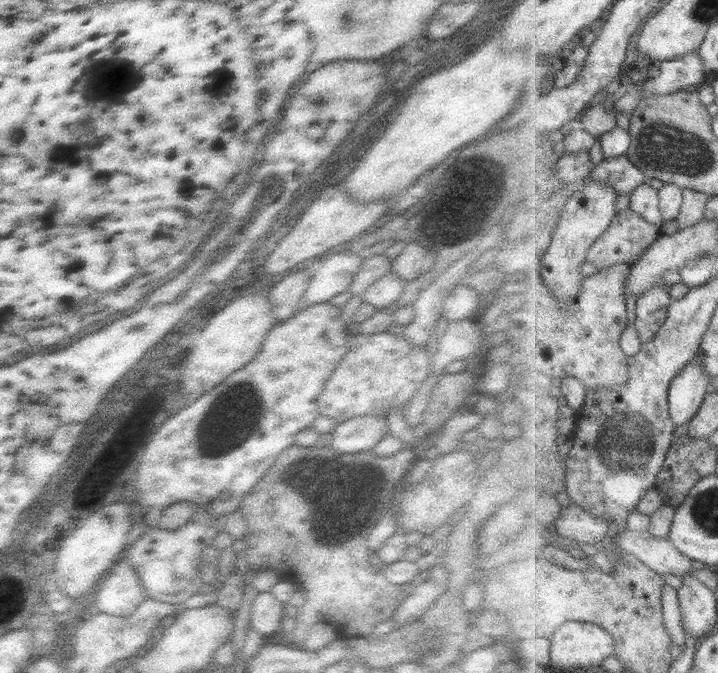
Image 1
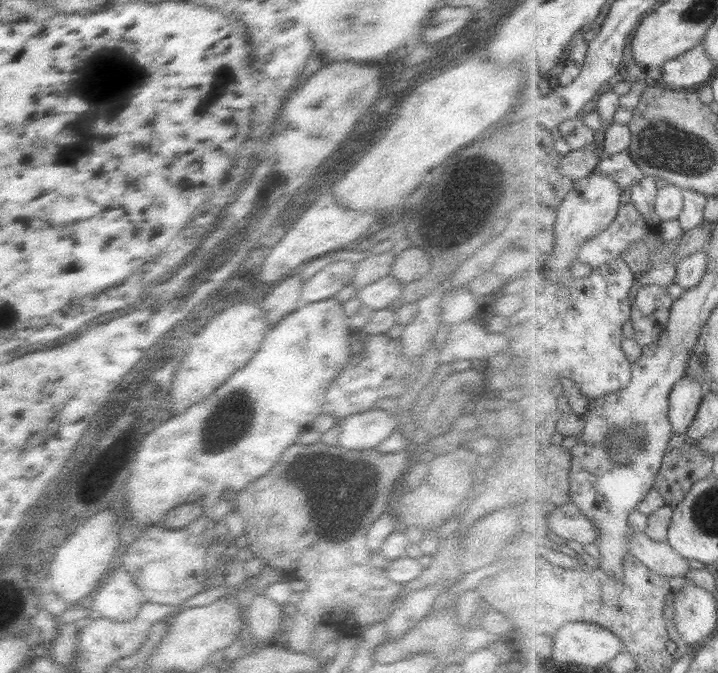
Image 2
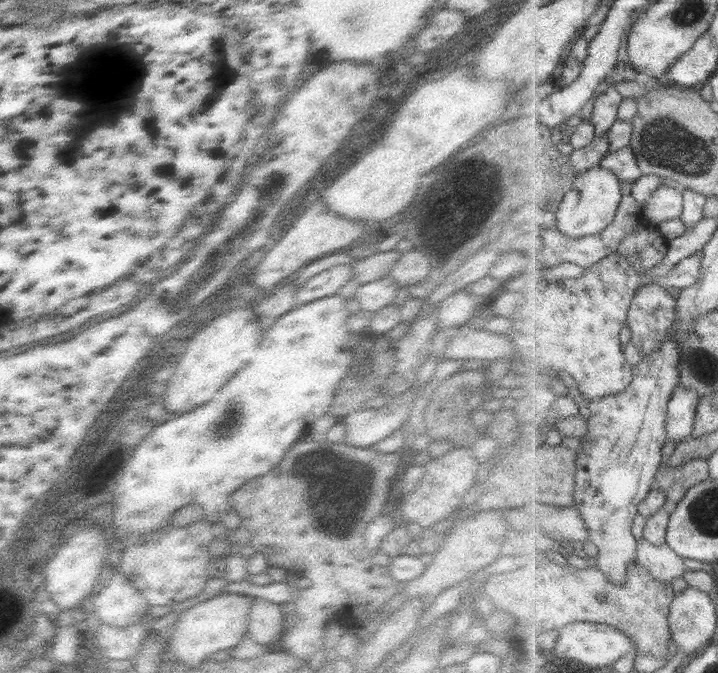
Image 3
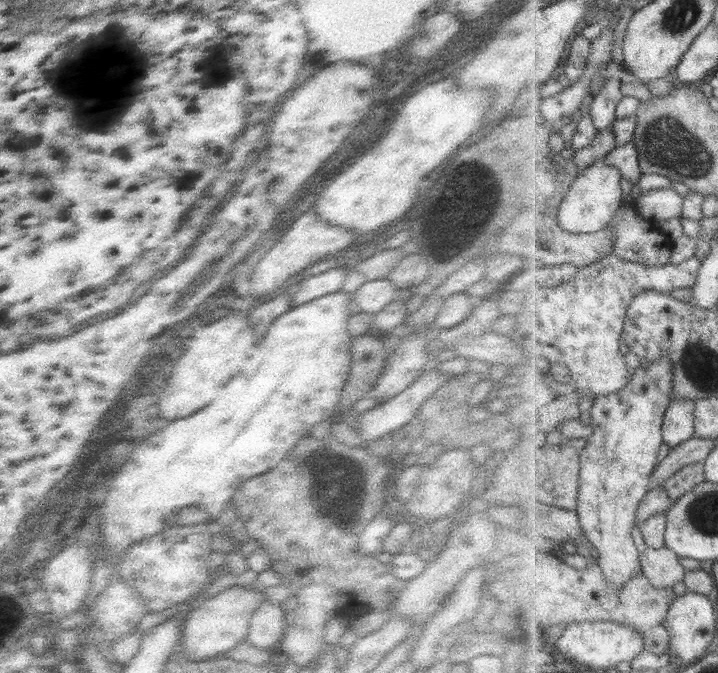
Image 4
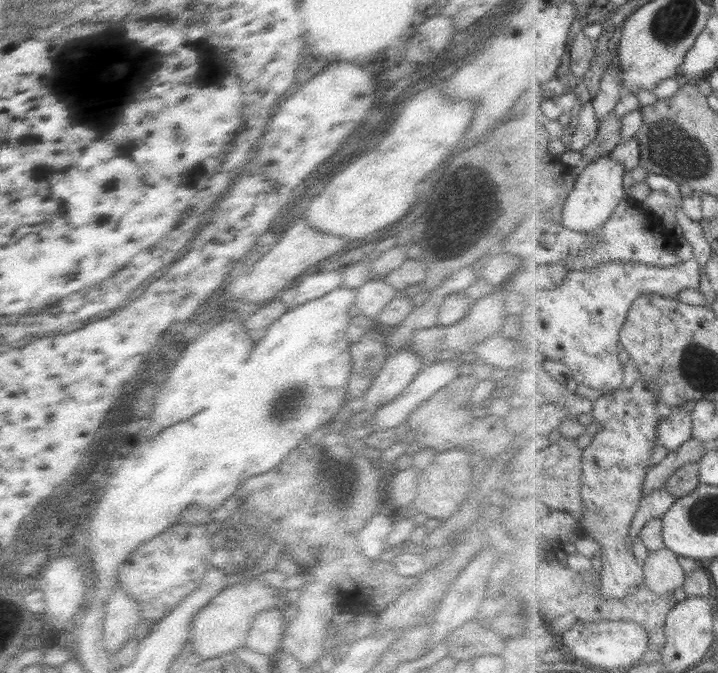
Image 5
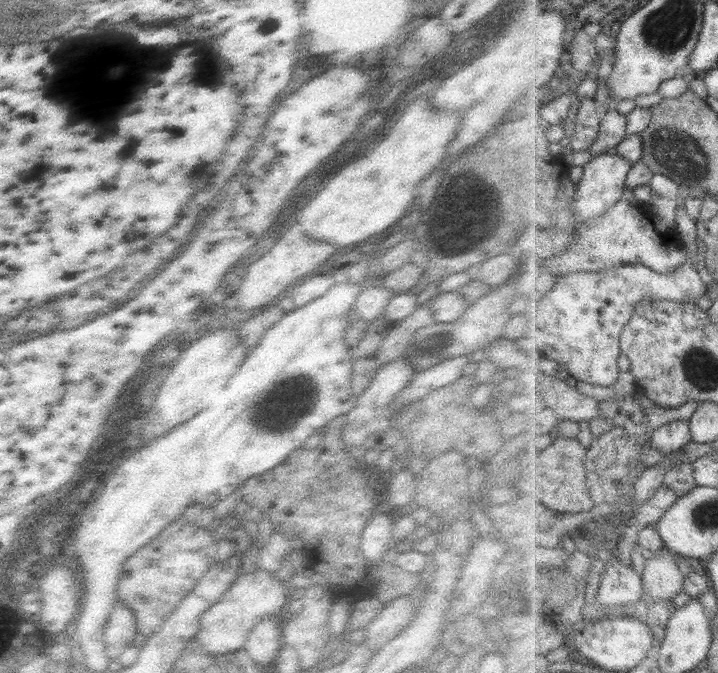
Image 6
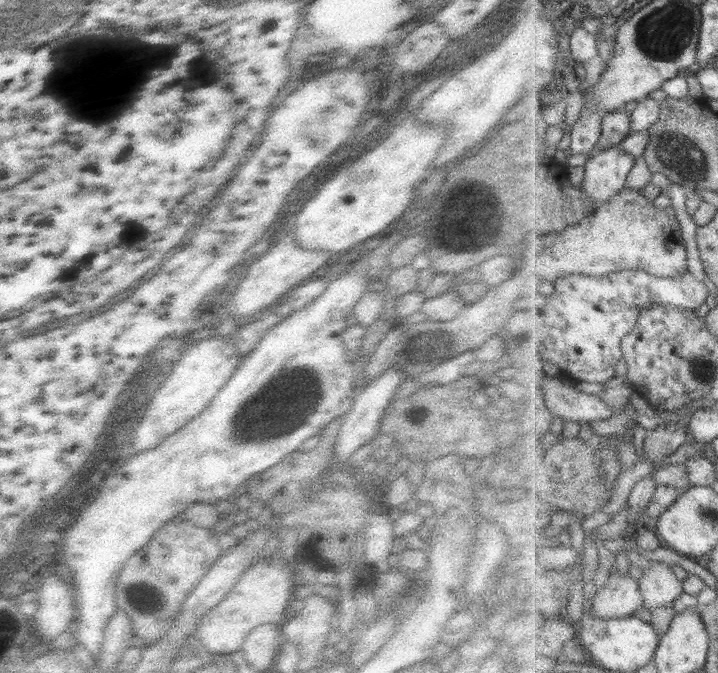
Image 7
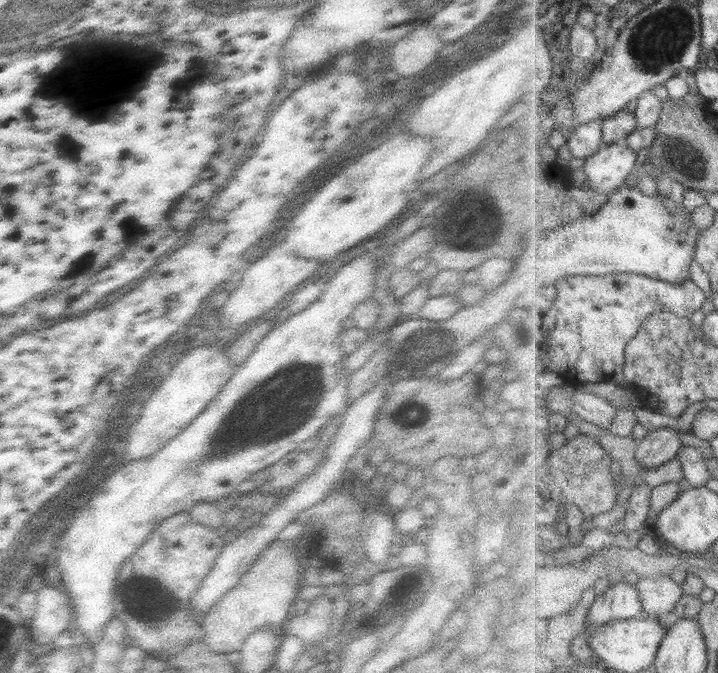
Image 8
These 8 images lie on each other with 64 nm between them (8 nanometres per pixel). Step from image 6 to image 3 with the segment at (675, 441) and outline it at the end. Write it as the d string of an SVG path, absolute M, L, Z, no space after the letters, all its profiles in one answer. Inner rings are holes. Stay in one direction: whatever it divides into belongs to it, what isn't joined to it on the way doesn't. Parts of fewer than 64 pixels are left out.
M679 386L669 405L667 420L670 441L687 441L695 434L695 424L702 396L698 390L691 387Z

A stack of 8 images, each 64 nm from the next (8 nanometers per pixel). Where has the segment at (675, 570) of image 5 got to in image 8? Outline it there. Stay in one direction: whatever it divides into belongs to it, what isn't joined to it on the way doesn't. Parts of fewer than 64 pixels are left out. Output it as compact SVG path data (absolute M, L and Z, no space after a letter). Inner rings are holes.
M670 574L660 578L642 578L636 585L645 611L655 619L674 612L686 594L683 585L676 583Z

